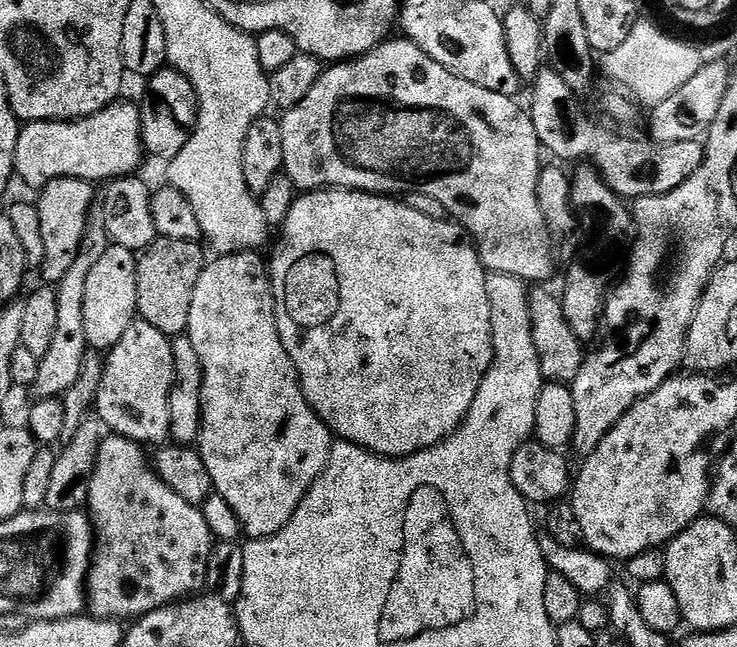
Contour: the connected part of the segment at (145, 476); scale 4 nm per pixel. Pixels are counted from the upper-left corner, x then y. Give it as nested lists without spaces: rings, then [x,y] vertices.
[[[115,434],[105,435],[96,454],[92,476],[88,479],[86,508],[92,521],[94,555],[86,581],[86,608],[101,620],[131,621],[165,608],[167,604],[203,593],[208,582],[214,537],[210,526],[206,526],[203,511],[186,502],[182,494],[174,494],[174,490],[162,482],[153,461],[144,452],[147,452],[145,445],[135,440]]]

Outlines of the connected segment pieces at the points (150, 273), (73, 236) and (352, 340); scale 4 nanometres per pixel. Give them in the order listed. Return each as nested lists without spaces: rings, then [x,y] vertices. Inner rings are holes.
[[[158,238],[145,252],[139,253],[136,261],[139,319],[150,322],[150,326],[170,338],[185,335],[190,322],[190,302],[194,302],[194,286],[198,286],[205,263],[206,252],[199,243]]]
[[[67,176],[61,180],[49,180],[45,188],[39,189],[38,196],[40,200],[35,201],[38,210],[38,218],[42,222],[42,250],[44,257],[40,259],[38,271],[45,276],[49,285],[55,286],[66,274],[70,268],[70,262],[80,253],[80,247],[84,242],[84,236],[87,235],[90,227],[88,215],[92,212],[92,188],[93,185],[86,180],[79,180],[73,176]]]
[[[317,188],[315,192],[305,192],[297,195],[296,200],[292,204],[290,214],[282,225],[282,232],[284,232],[284,237],[277,242],[276,249],[272,252],[272,260],[270,256],[270,275],[272,278],[272,293],[276,303],[276,321],[278,322],[278,334],[282,338],[282,346],[286,346],[286,354],[290,354],[290,358],[294,362],[296,373],[300,379],[300,385],[304,391],[304,397],[308,400],[308,404],[319,414],[324,425],[339,439],[348,440],[351,444],[357,444],[360,448],[364,448],[366,451],[373,452],[379,456],[390,456],[393,458],[412,456],[416,452],[432,448],[435,444],[441,444],[450,433],[456,431],[456,427],[466,418],[470,406],[474,406],[474,394],[478,394],[478,386],[482,386],[482,378],[487,374],[492,365],[490,298],[486,294],[488,272],[480,261],[480,255],[476,253],[475,247],[465,239],[461,229],[447,219],[439,220],[438,218],[430,218],[426,214],[418,214],[418,210],[410,210],[410,206],[403,199],[393,198],[388,194],[353,192],[350,188]]]

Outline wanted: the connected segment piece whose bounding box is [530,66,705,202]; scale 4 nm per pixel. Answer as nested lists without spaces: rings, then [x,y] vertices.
[[[541,68],[536,79],[531,81],[530,88],[530,115],[541,149],[545,153],[553,152],[560,160],[591,162],[610,190],[614,190],[614,194],[625,201],[635,202],[642,198],[670,194],[670,190],[678,190],[678,186],[682,186],[682,182],[686,182],[690,174],[702,166],[705,145],[700,140],[658,144],[651,138],[631,140],[628,136],[607,132],[602,125],[595,124],[588,117],[587,110],[580,105],[581,97],[570,90],[570,86],[566,86],[564,79],[553,68]]]

